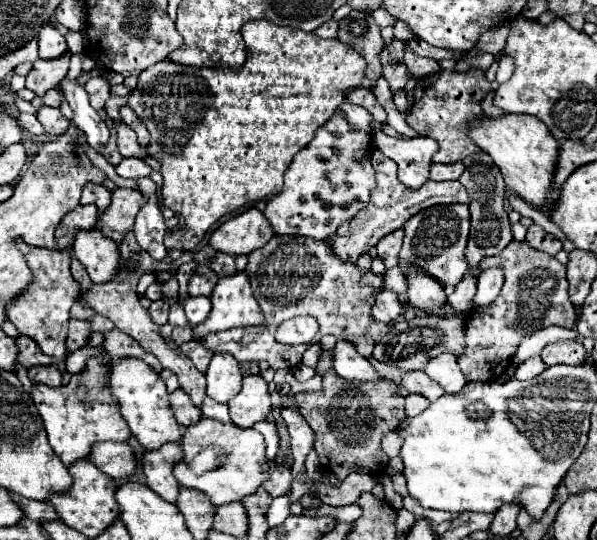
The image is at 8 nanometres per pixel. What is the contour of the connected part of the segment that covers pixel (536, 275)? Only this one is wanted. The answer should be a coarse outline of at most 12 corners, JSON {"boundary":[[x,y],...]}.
{"boundary":[[511,241],[505,283],[465,323],[467,382],[496,381],[527,333],[575,327],[565,265]]}

